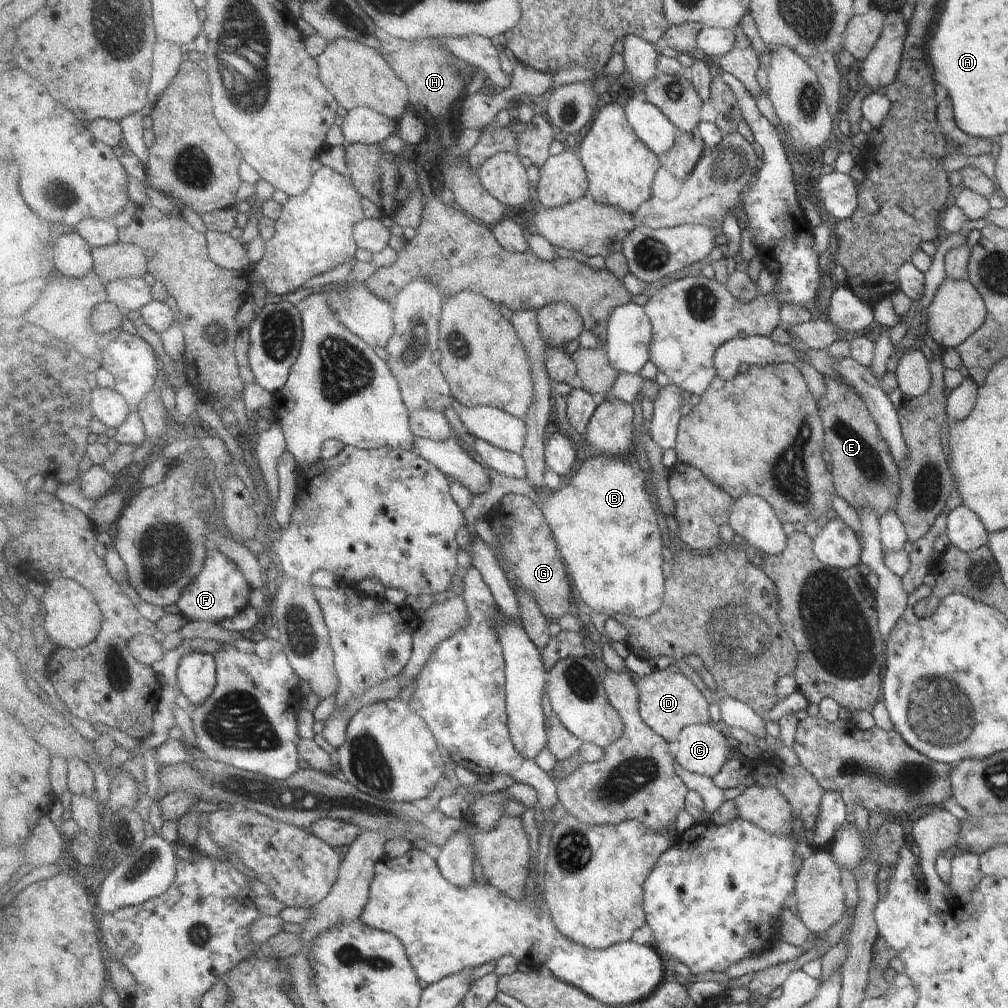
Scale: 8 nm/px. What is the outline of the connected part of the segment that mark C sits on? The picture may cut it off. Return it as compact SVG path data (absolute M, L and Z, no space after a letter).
M707 723L689 725L682 730L682 733L679 734L679 748L675 757L676 762L686 771L712 777L723 770L725 762L733 754L734 751L729 747L727 738L717 728Z

